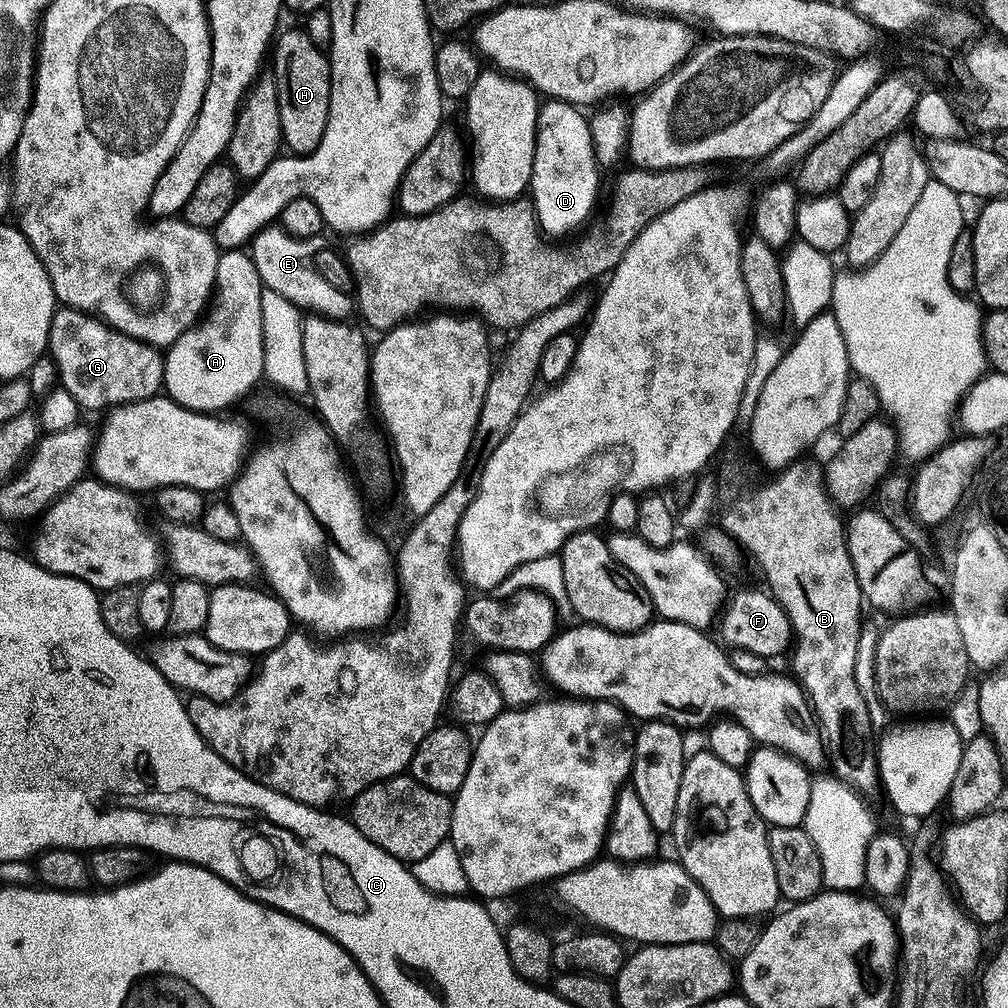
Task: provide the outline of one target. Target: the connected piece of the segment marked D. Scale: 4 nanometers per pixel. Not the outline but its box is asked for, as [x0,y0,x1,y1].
[530,102,600,237]

